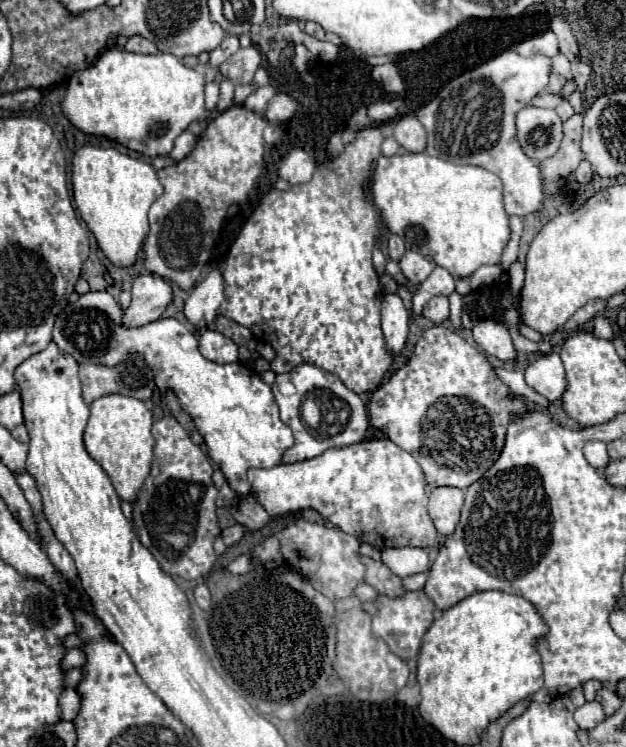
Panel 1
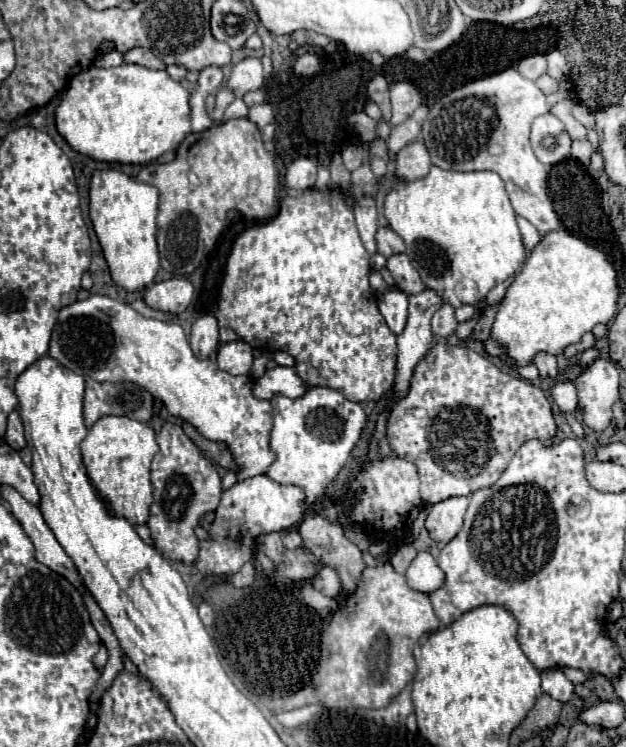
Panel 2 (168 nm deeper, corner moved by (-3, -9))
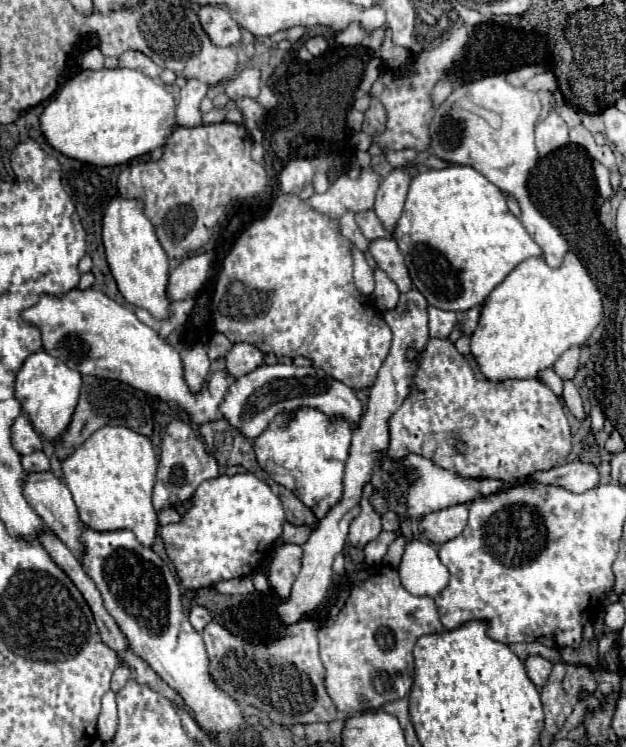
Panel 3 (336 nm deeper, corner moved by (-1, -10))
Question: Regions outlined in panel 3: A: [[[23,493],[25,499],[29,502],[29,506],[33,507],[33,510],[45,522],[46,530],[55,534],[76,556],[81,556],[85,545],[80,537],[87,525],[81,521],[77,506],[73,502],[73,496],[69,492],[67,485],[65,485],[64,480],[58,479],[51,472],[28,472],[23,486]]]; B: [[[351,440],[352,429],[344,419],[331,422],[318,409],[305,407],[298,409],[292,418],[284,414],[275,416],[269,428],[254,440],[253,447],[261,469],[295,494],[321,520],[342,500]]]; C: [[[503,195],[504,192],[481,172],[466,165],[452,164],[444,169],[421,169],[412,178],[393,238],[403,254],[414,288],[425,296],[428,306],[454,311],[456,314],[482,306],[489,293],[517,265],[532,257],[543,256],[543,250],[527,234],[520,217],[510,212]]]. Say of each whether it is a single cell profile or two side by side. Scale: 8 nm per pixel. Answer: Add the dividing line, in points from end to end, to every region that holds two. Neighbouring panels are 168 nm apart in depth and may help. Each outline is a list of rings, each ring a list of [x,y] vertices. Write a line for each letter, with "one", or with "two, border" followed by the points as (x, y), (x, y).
A: one
B: one
C: one

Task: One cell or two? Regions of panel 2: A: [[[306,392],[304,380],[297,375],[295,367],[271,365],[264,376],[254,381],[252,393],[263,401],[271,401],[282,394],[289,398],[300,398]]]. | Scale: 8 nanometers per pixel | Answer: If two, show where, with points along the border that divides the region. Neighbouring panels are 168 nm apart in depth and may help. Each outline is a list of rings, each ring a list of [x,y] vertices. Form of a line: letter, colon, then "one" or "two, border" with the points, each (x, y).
A: one

